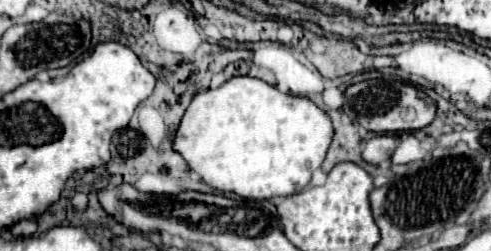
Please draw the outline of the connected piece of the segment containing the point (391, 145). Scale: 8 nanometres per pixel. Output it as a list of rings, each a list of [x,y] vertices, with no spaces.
[[[373,135],[363,143],[363,161],[371,165],[379,165],[383,161],[389,161],[395,151],[395,139],[391,135]]]

